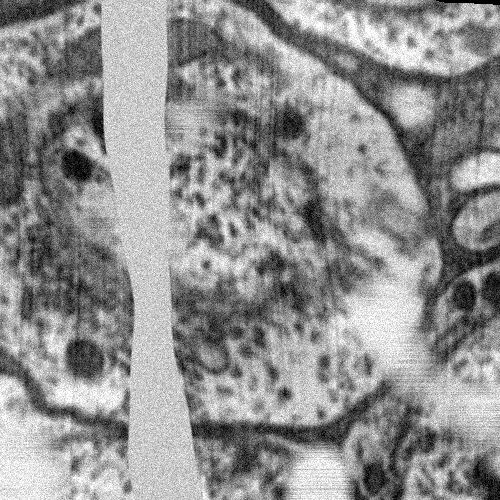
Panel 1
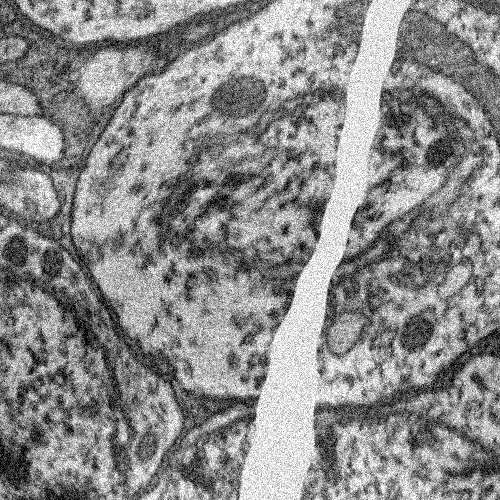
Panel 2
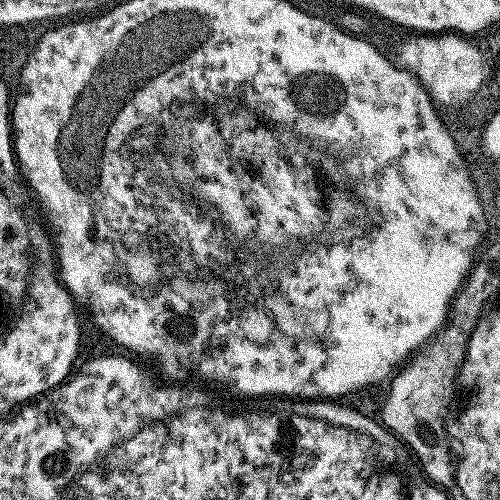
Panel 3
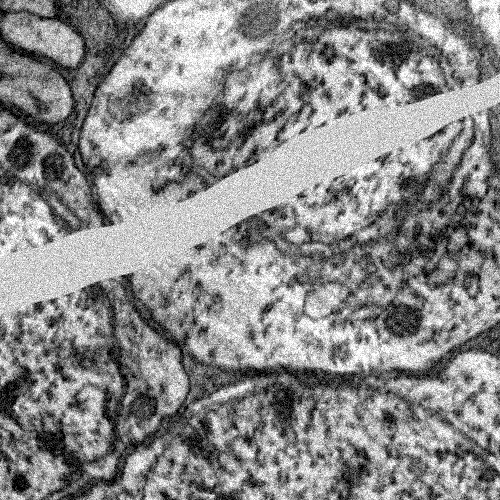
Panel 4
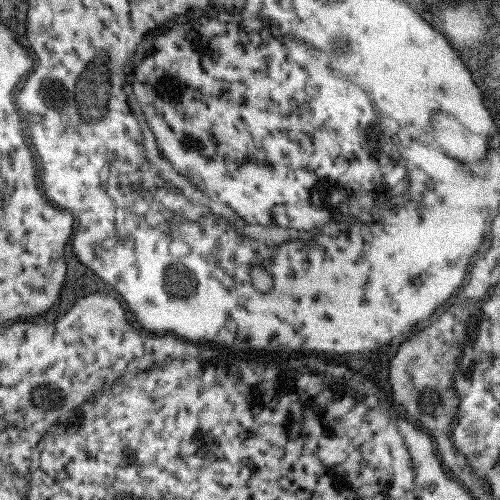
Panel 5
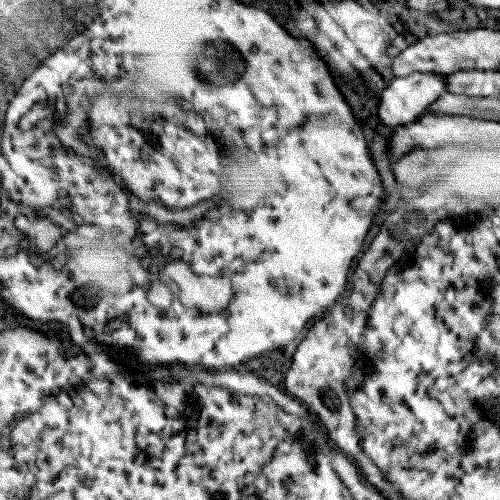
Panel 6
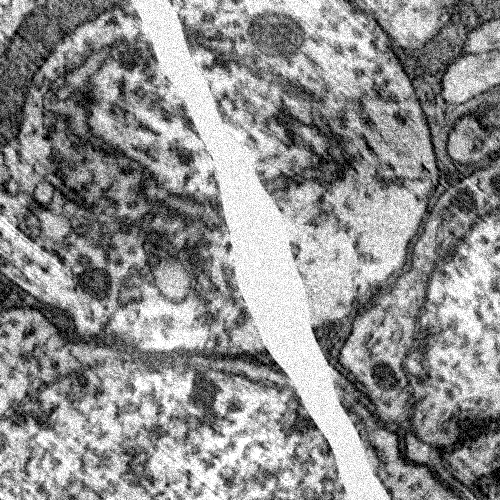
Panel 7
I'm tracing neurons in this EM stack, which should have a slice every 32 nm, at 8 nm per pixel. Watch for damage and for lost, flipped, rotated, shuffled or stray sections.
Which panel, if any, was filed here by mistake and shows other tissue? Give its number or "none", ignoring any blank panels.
none

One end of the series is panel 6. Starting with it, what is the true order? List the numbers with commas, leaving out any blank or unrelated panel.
6, 3, 7, 2, 4, 1, 5

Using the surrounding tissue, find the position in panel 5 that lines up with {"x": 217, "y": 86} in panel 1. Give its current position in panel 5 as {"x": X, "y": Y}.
{"x": 259, "y": 9}

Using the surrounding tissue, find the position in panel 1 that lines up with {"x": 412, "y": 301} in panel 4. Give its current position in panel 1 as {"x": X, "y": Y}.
{"x": 81, "y": 333}

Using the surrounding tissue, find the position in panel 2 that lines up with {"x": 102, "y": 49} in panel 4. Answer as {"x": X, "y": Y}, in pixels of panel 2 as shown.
{"x": 77, "y": 136}

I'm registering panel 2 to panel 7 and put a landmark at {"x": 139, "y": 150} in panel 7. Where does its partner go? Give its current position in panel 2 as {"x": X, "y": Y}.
{"x": 387, "y": 206}

